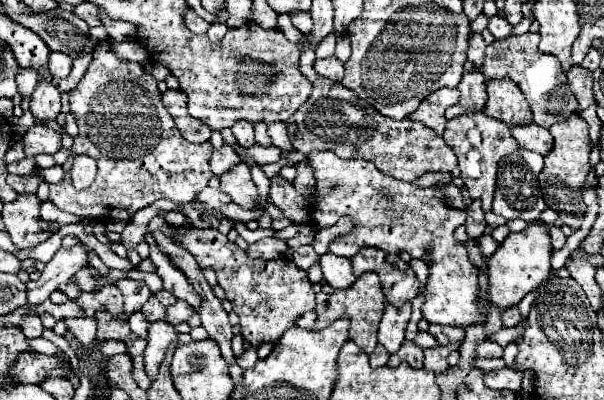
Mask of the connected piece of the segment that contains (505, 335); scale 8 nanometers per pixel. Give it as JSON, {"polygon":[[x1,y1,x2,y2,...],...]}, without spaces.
{"polygon":[[527,319,523,320,515,327,505,328,503,327,501,331,497,331,495,335,491,335,489,339,493,339,495,343,499,343,501,347,505,347,509,341,513,341,518,335,522,335,525,331,527,325]]}

